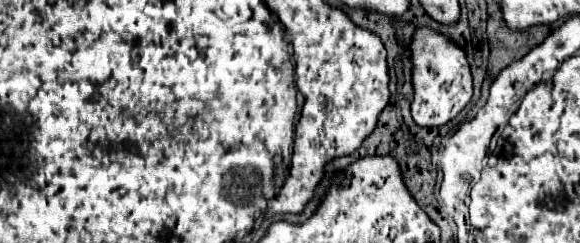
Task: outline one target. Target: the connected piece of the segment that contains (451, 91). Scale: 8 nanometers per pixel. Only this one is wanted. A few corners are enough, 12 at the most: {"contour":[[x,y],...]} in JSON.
{"contour":[[415,27],[413,121],[449,123],[473,95],[463,47]]}

